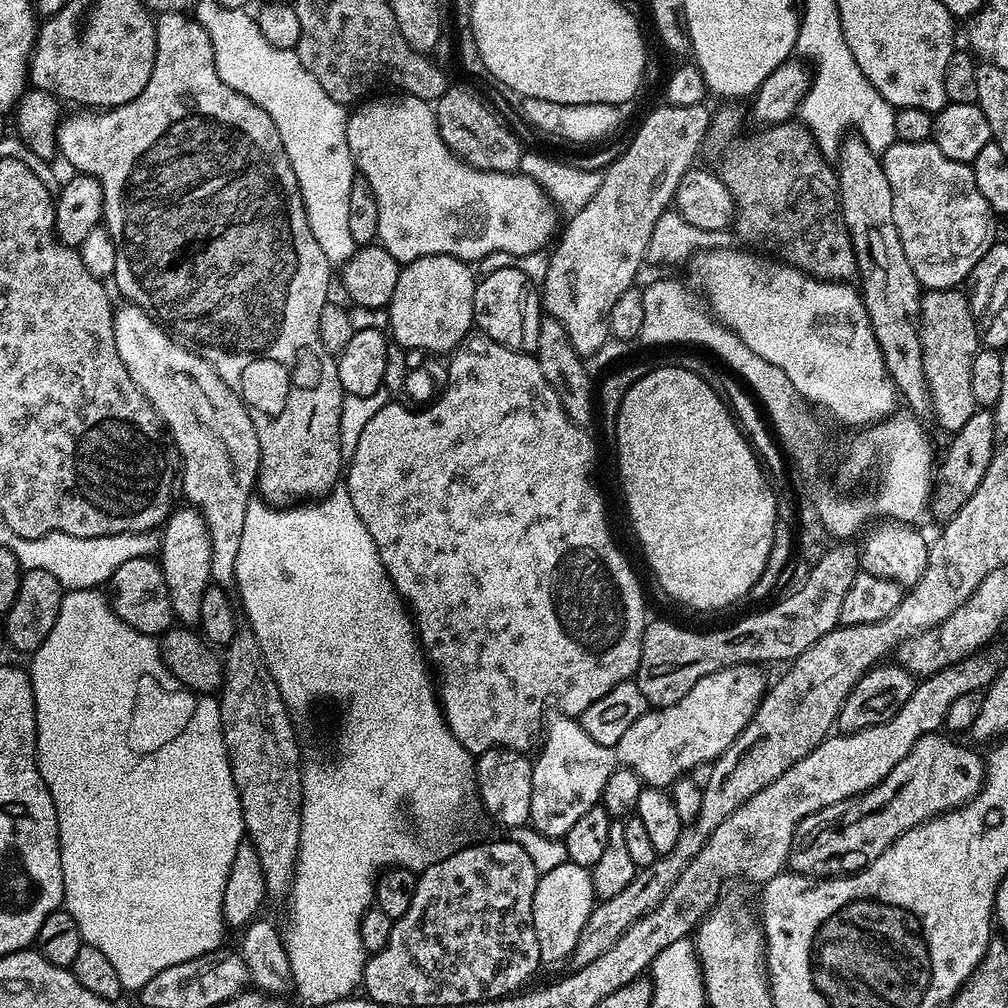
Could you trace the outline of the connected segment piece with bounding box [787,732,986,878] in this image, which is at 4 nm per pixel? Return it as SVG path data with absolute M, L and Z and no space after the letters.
M940 732L926 734L871 790L834 802L834 806L826 806L808 817L808 833L799 837L788 856L787 867L809 878L855 874L872 864L906 830L974 799L984 786L985 771L985 757L974 749L963 748Z

